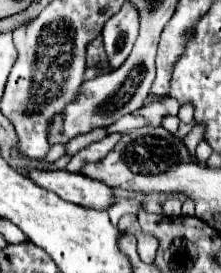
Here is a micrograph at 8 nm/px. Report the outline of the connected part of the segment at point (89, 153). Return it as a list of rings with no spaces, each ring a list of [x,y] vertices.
[[[115,132],[115,134],[109,134],[107,138],[103,138],[103,140],[99,140],[99,142],[89,144],[87,148],[79,150],[77,154],[73,154],[71,162],[67,164],[67,170],[69,170],[69,172],[79,172],[85,164],[103,160],[103,158],[107,156],[107,152],[111,152],[111,150],[115,148],[115,144],[117,144],[121,138],[123,138],[123,134]]]

